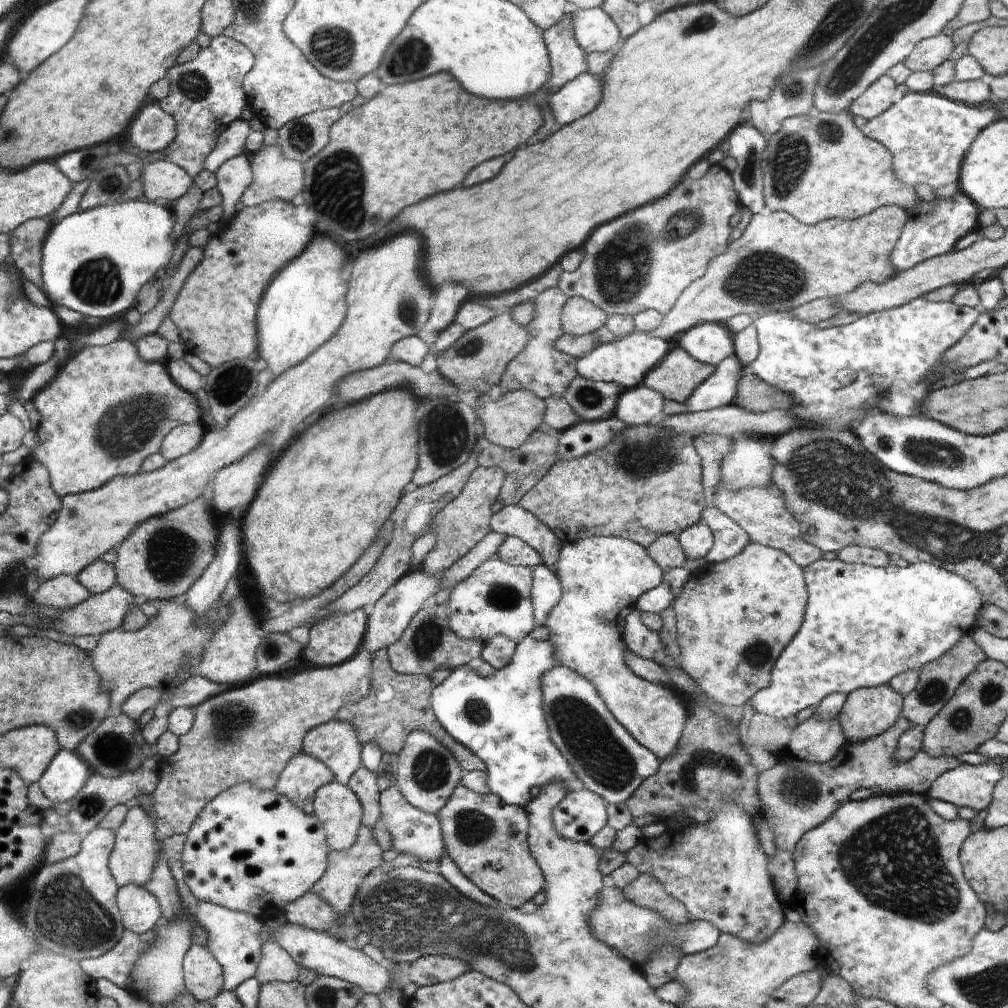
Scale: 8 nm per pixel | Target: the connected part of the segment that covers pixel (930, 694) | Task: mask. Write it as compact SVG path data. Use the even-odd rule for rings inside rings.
M964 635L954 647L944 652L934 663L928 664L919 672L919 682L915 691L903 700L902 718L907 717L912 724L925 727L942 707L956 694L958 686L978 668L978 664L987 656L982 648L969 635Z

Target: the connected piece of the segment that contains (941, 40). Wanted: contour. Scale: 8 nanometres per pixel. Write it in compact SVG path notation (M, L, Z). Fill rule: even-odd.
M940 33L920 42L903 63L911 72L933 72L938 65L948 60L953 48L952 37Z

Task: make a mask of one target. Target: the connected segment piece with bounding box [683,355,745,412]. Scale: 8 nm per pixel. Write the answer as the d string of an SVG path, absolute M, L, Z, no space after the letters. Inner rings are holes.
M731 355L730 358L718 363L716 368L711 378L704 382L690 399L683 402L688 404L686 411L704 412L735 404L736 388L745 373L744 364L738 356Z

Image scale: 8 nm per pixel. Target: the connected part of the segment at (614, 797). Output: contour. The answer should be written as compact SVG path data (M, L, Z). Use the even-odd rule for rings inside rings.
M560 665L544 674L544 709L547 714L552 744L566 758L566 762L570 764L576 778L581 780L588 790L601 796L607 803L626 804L647 778L655 775L662 766L659 756L656 756L651 749L644 748L644 745L641 745L616 720L615 715L608 709L607 702L603 700L599 689L586 676L580 676L574 669Z

